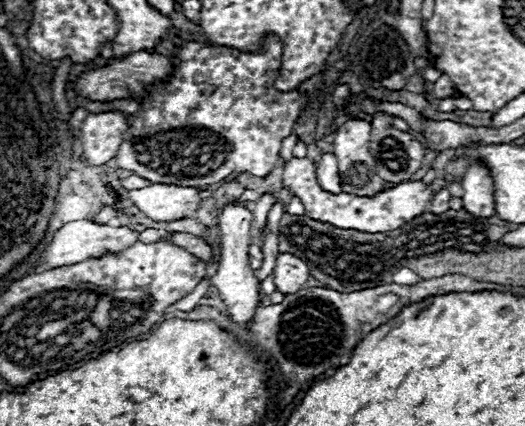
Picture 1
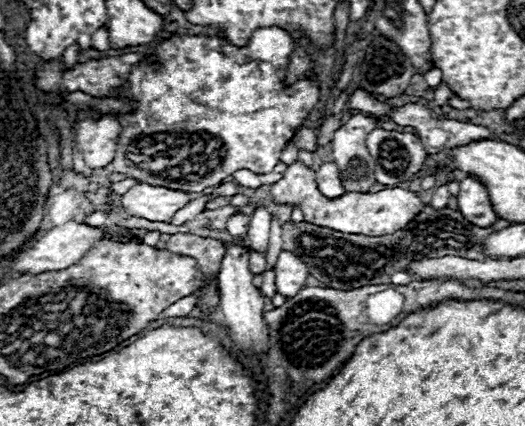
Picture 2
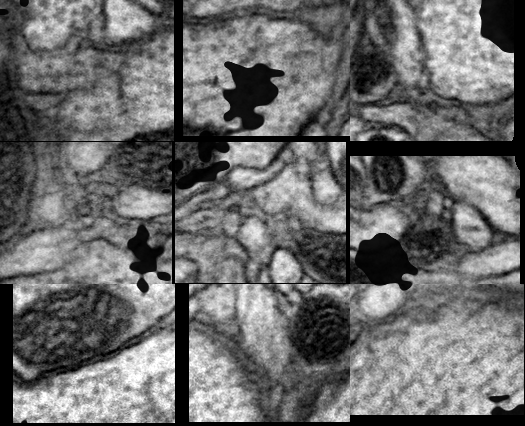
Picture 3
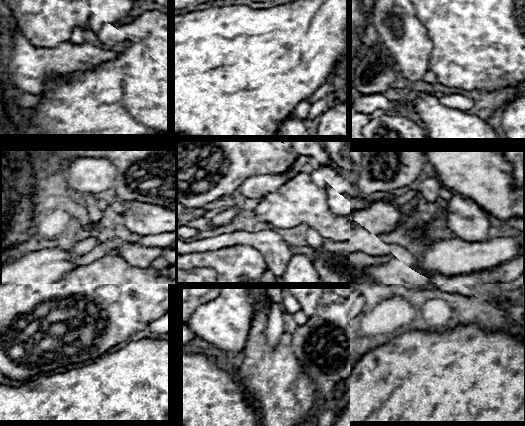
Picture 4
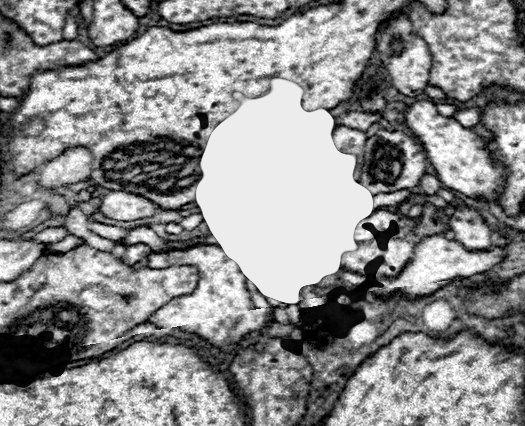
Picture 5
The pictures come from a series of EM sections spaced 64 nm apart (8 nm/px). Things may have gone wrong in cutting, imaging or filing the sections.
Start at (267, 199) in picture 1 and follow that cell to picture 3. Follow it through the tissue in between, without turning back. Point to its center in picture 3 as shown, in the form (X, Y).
(253, 235)

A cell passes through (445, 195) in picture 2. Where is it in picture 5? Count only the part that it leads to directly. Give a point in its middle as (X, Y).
(430, 184)

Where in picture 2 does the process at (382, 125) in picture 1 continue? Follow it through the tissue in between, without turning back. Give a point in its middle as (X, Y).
(399, 156)

